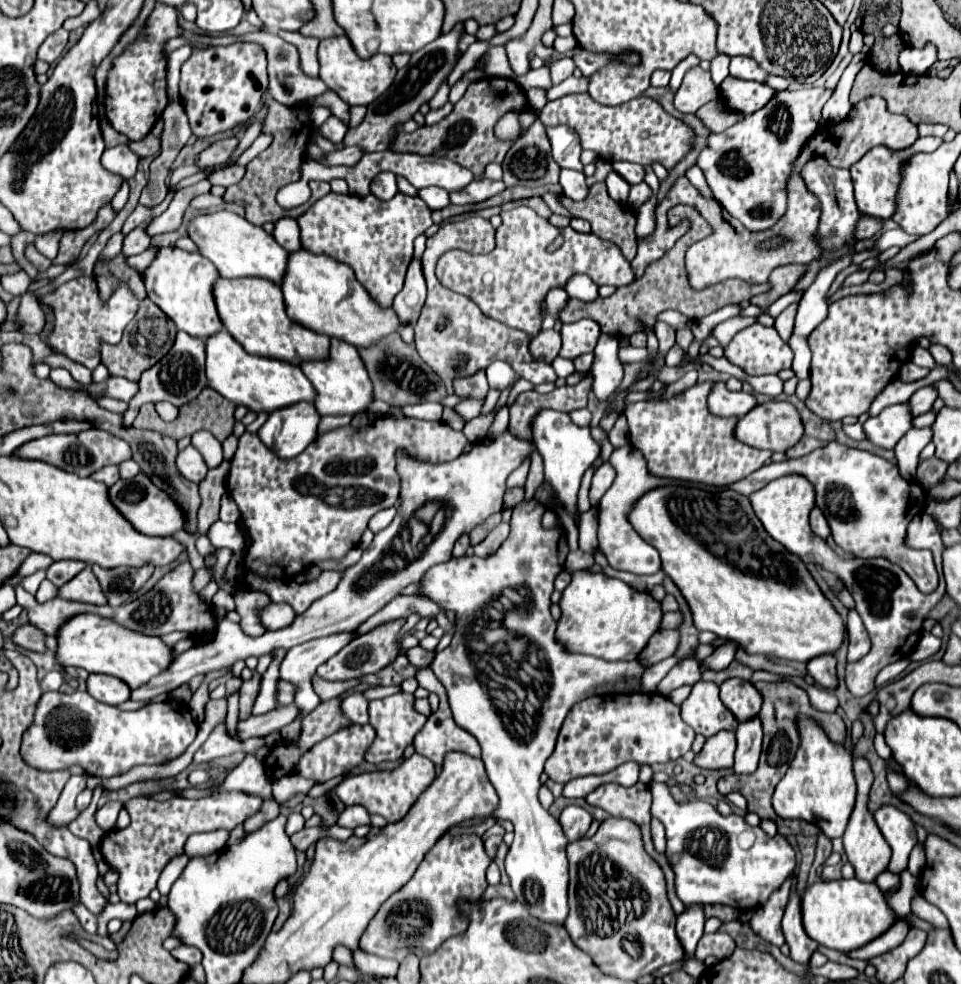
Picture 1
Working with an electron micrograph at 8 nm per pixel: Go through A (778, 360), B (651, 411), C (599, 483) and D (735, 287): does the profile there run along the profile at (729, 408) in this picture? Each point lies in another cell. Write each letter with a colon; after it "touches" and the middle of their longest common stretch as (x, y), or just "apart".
A: apart
B: touches (710, 409)
C: apart
D: apart

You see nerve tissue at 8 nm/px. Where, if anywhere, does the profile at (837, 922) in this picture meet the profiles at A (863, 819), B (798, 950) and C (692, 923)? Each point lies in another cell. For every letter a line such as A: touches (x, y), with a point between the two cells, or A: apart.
A: touches (863, 880)
B: touches (803, 925)
C: apart

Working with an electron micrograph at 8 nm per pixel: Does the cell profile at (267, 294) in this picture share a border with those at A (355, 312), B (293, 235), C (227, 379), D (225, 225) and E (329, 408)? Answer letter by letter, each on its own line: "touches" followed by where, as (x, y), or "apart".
A: touches (294, 320)
B: apart
C: touches (257, 354)
D: touches (250, 276)
E: touches (319, 359)

